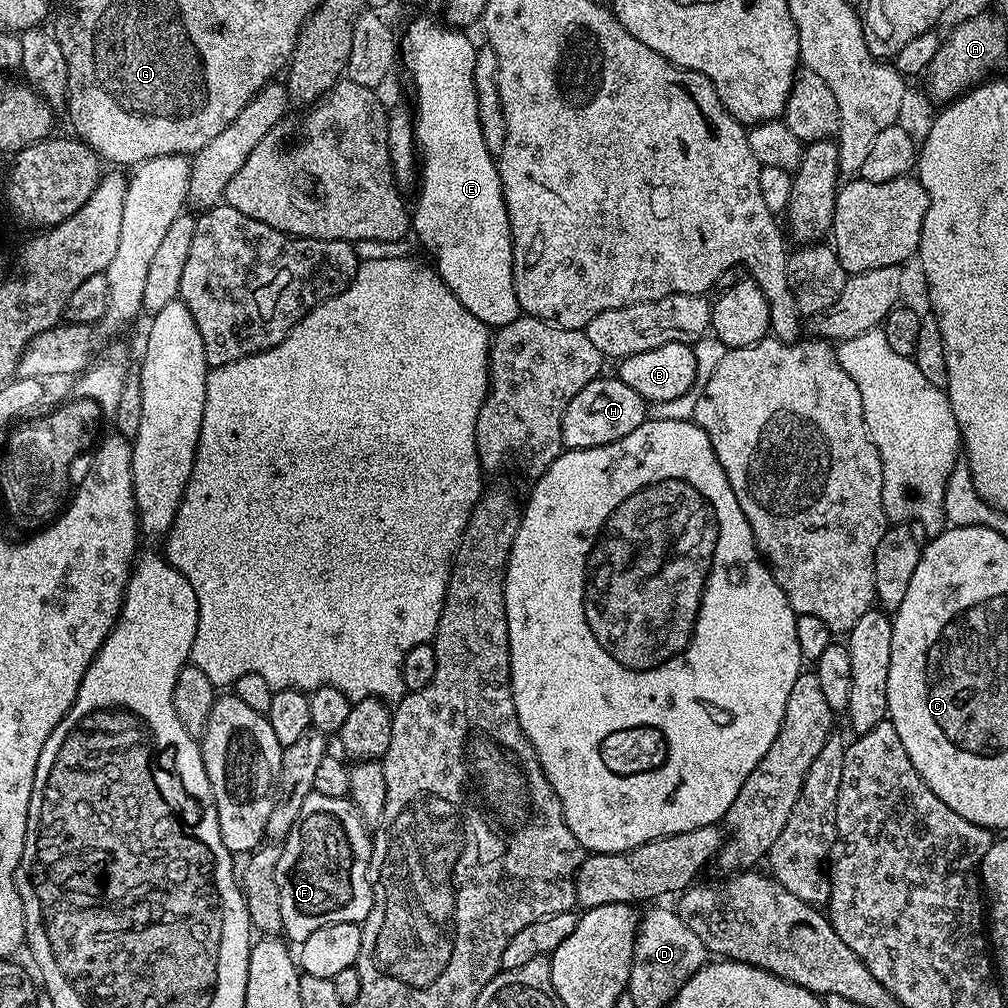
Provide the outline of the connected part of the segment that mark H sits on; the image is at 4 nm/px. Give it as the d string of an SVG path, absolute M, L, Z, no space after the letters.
M597 378L570 398L570 406L566 406L562 414L562 445L565 449L606 446L626 438L626 434L644 424L648 404L640 397L638 390L630 390L630 386L618 378L604 379Z

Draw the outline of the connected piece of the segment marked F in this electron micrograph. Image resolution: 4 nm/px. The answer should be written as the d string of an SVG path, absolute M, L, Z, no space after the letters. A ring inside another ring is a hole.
M312 791L306 798L306 802L302 802L302 810L298 810L298 818L294 826L280 844L280 857L276 871L282 894L282 932L289 941L304 941L314 931L322 927L334 926L335 923L363 925L372 905L372 876L370 875L372 841L369 825L357 814L351 800L326 798L326 794Z

